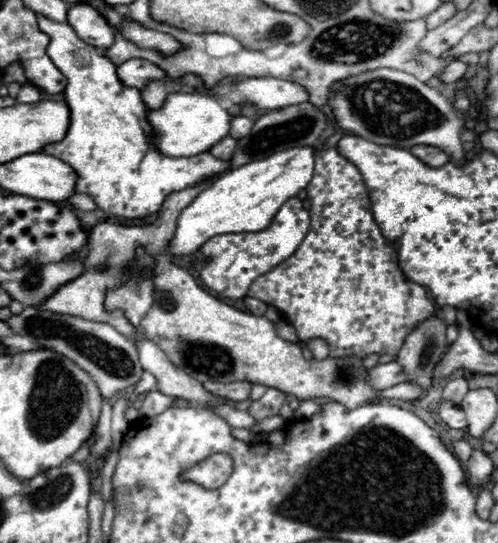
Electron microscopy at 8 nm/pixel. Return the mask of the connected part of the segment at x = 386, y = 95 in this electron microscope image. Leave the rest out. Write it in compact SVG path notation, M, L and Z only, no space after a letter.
M374 69L356 77L336 81L328 89L328 105L340 129L368 139L376 145L410 149L414 145L432 145L448 153L450 161L462 165L464 151L460 129L464 121L454 111L452 103L434 87L418 81L414 75L398 69Z

